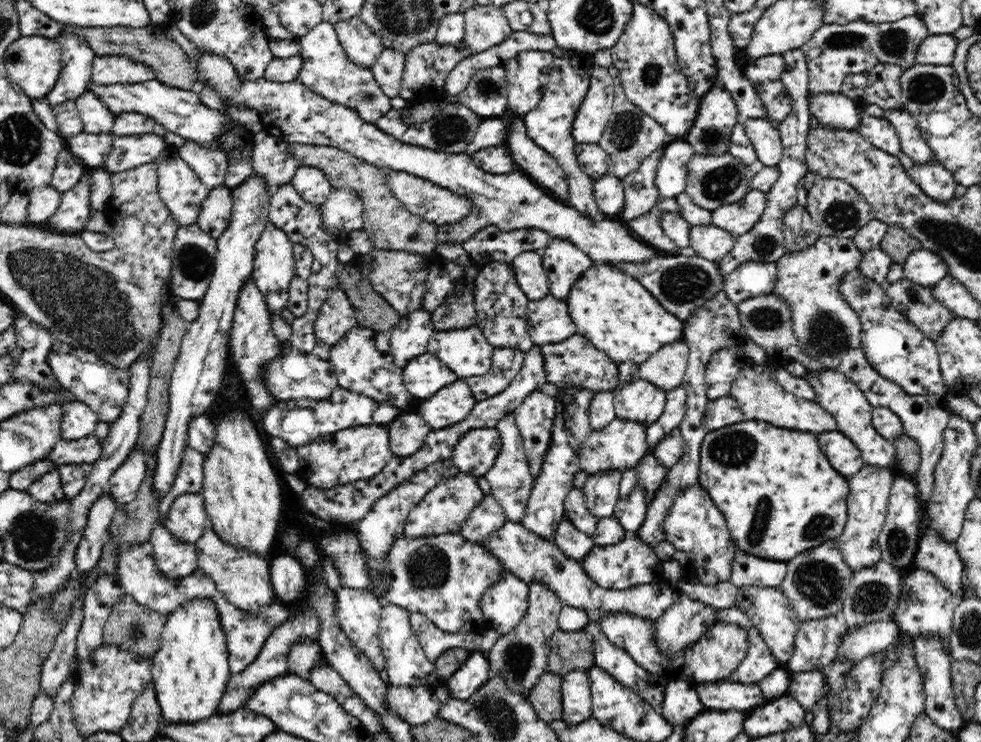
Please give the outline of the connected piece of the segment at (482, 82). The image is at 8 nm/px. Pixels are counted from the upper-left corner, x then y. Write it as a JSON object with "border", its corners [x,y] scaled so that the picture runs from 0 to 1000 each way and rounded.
{"border":[[[512,88],[487,96],[467,127],[468,137],[492,159],[510,158],[518,148],[517,100]]]}

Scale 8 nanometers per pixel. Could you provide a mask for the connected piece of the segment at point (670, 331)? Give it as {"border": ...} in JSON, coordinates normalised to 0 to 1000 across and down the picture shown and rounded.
{"border":[[[604,354],[597,361],[581,388],[576,407],[587,449],[627,488],[651,492],[673,466],[696,456],[697,434],[683,425],[650,377],[624,356]]]}

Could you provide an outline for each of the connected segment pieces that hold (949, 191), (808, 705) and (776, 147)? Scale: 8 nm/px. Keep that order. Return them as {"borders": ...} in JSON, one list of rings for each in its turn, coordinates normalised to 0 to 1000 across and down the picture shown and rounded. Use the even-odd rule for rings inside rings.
{"borders":[[[[954,217],[943,222],[932,222],[928,240],[953,272],[968,272],[973,261],[973,245],[970,233]]],[[[828,903],[807,908],[801,935],[809,939],[822,960],[829,961],[829,951],[842,935],[840,906]]],[[[777,160],[756,163],[760,183],[765,187],[773,214],[780,225],[788,225],[797,213],[797,190],[789,168]]]]}

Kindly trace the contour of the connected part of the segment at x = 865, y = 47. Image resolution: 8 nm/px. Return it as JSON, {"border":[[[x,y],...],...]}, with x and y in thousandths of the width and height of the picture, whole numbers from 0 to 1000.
{"border":[[[935,20],[897,32],[881,27],[869,27],[862,32],[839,31],[824,57],[814,65],[823,85],[824,135],[834,125],[856,125],[857,113],[863,102],[885,97],[897,86],[919,94],[934,89],[936,63],[946,47],[942,28]]]}

